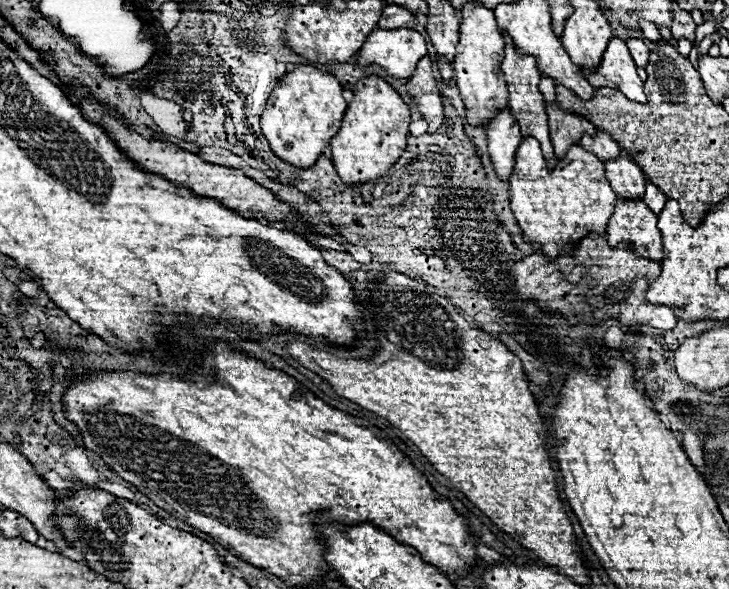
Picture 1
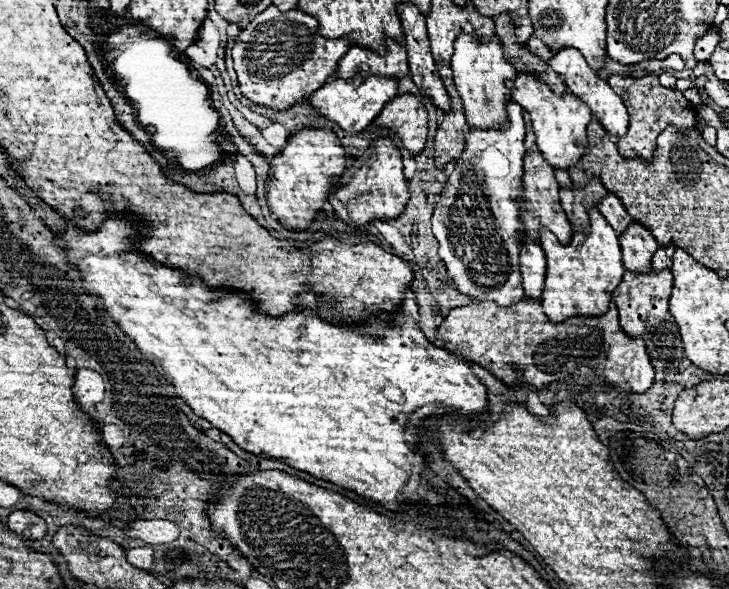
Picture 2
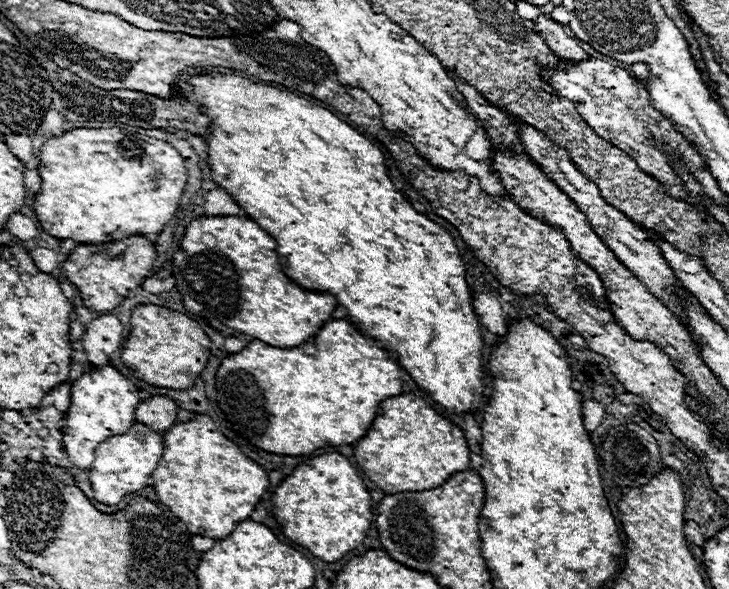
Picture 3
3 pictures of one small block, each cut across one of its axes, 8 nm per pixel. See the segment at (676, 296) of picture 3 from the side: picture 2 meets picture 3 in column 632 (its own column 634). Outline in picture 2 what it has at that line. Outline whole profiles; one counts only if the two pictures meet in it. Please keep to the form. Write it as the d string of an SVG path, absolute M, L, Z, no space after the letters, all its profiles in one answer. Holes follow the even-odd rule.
M630 224L620 234L620 246L626 270L638 270L638 274L646 274L646 270L652 270L652 256L654 250L658 250L658 242L642 224Z

